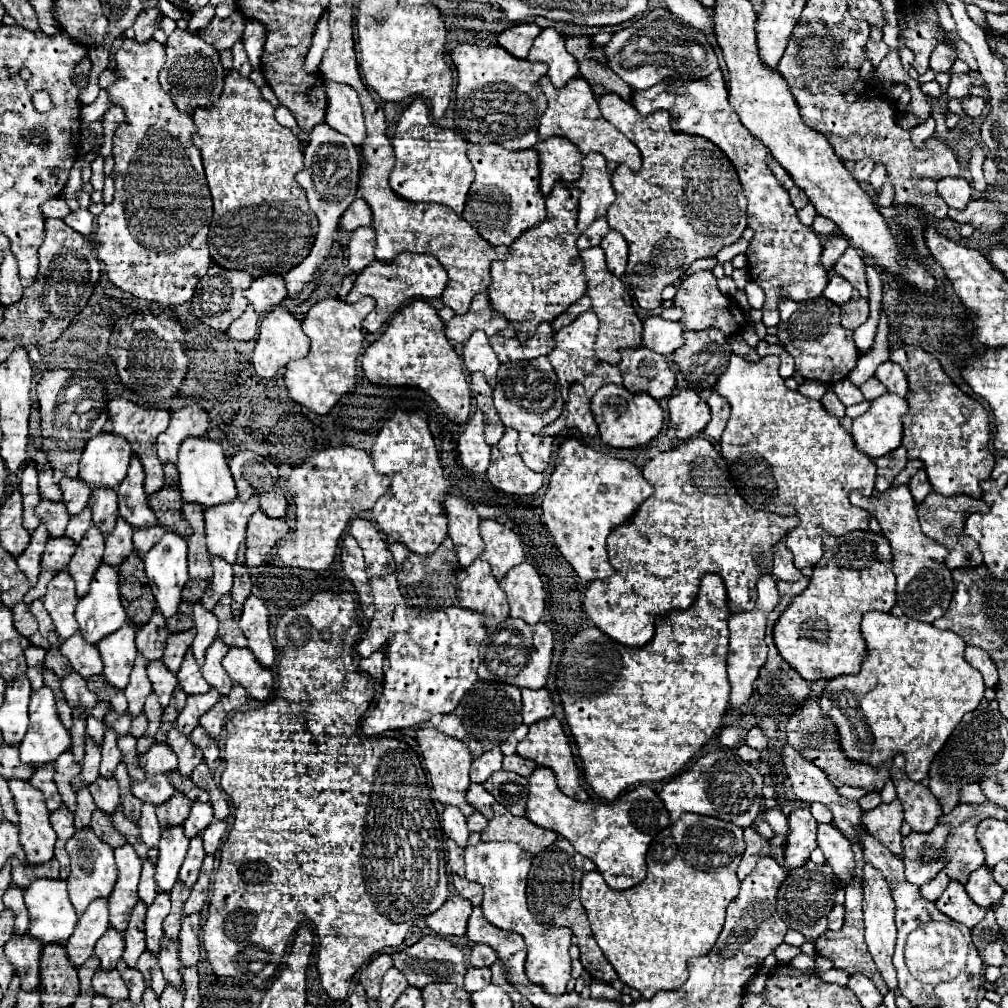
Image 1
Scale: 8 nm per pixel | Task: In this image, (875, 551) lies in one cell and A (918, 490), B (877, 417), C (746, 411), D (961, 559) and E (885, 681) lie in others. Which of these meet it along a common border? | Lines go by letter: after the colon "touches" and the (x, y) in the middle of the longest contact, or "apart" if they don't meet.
A: apart
B: apart
C: touches (845, 533)
D: apart
E: touches (864, 643)

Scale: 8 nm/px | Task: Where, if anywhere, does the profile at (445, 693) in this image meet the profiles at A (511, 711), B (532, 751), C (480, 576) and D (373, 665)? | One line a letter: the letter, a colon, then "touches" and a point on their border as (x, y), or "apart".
A: touches (461, 697)
B: apart
C: touches (476, 611)
D: touches (382, 669)

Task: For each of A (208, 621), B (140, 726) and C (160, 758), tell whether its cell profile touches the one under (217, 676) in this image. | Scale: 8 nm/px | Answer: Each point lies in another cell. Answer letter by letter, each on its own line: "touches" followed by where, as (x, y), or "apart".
A: touches (206, 650)
B: apart
C: apart

